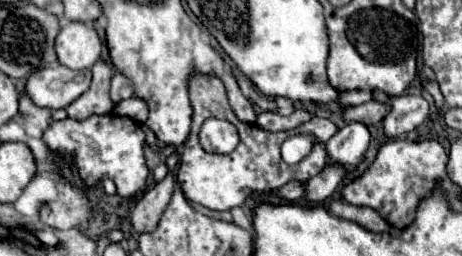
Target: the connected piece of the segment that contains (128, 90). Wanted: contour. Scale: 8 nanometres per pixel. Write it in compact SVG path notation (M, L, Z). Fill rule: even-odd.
M116 73L112 77L112 89L110 89L110 97L114 103L122 101L122 99L130 99L134 97L134 85L130 83L128 77L124 77L122 73Z

